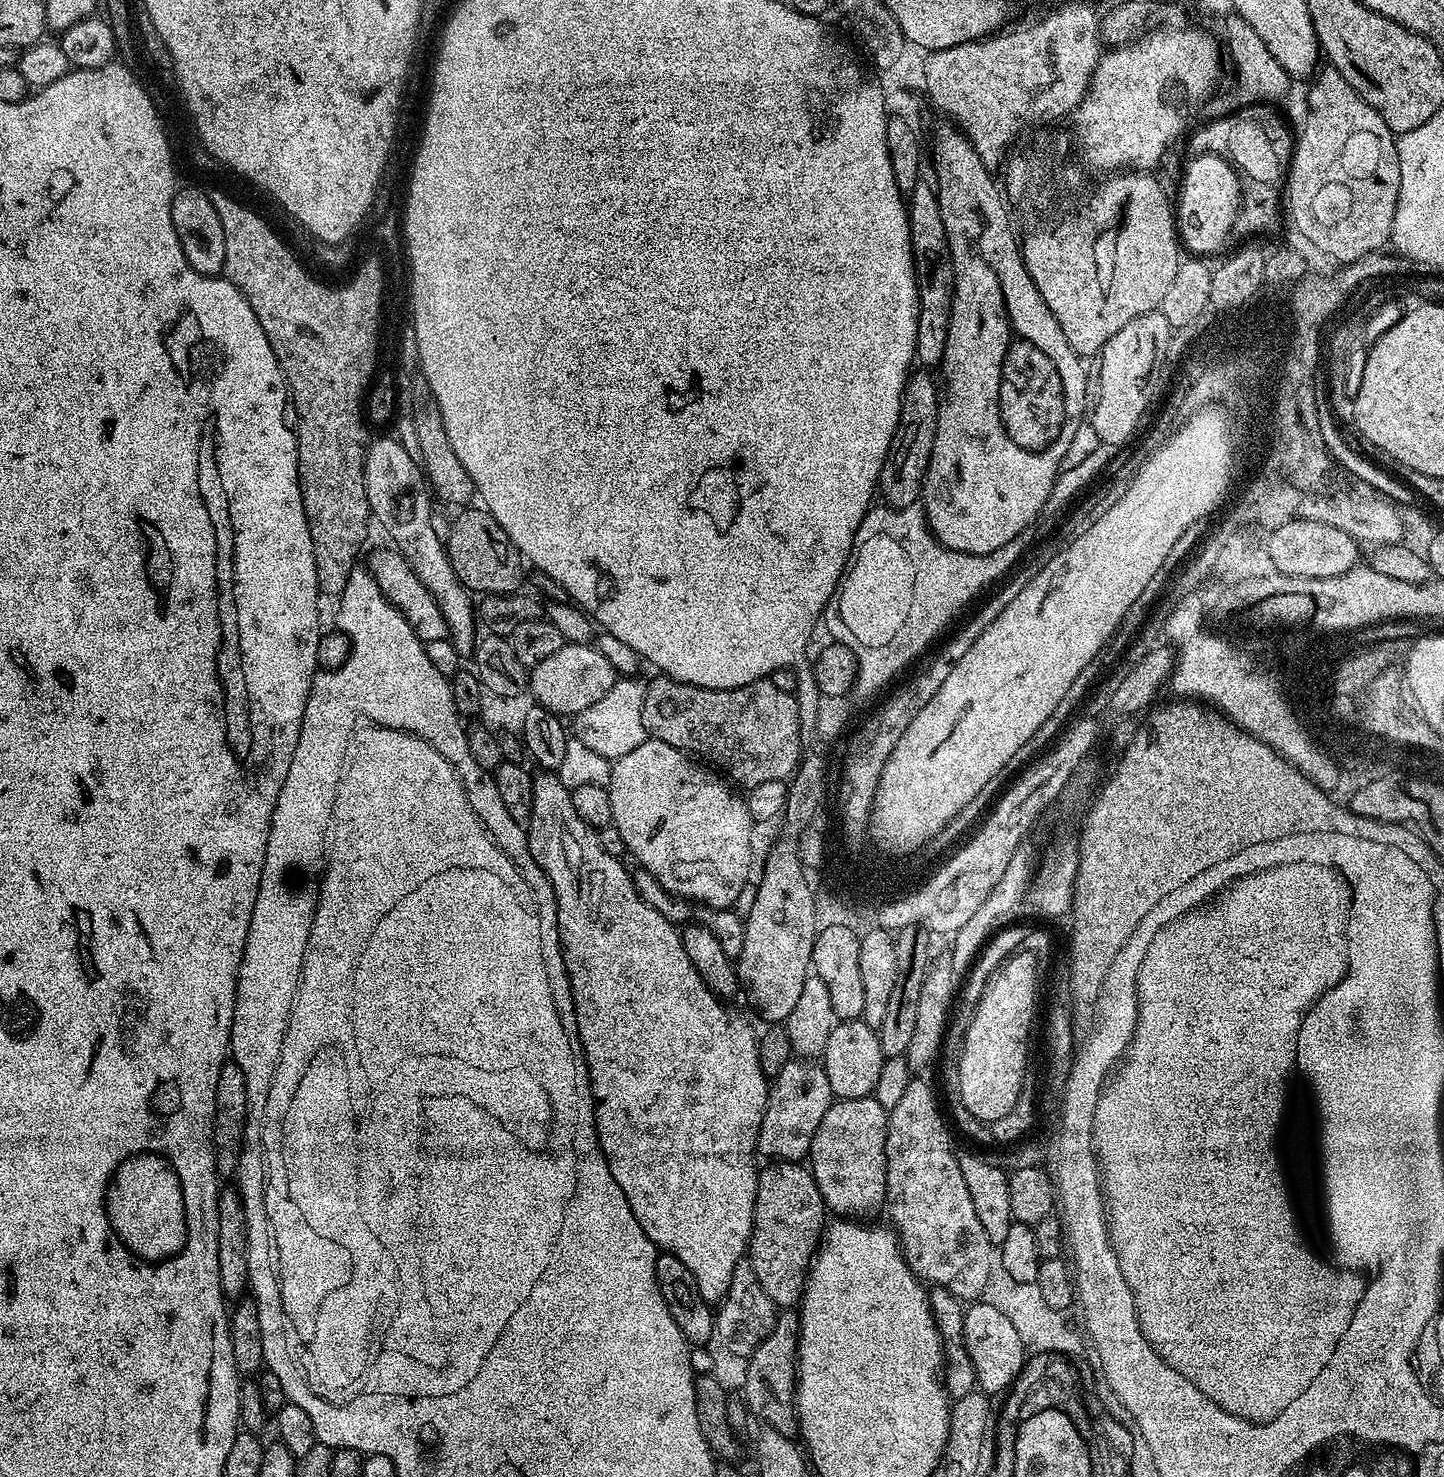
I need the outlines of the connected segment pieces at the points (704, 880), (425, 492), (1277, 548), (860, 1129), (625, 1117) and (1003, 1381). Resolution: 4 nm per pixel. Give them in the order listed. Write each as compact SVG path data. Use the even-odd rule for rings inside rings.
M647 738L640 746L631 750L624 757L618 757L611 765L612 773L610 774L607 790L610 794L610 810L612 811L611 825L618 828L622 839L627 848L627 855L633 856L639 867L650 870L650 874L654 874L654 878L658 878L658 882L662 882L662 886L671 896L677 897L685 902L693 902L697 900L700 904L709 904L712 908L720 908L719 910L728 910L733 907L732 904L744 892L744 887L749 887L750 881L747 878L747 866L750 863L750 830L753 824L753 818L748 812L747 803L743 799L740 800L731 792L733 789L719 775L713 774L707 767L701 766L689 753L680 752L674 746L670 746L661 740L653 740Z
M391 435L381 440L373 439L364 456L364 481L369 513L373 517L380 516L389 538L393 540L389 541L396 551L404 555L422 586L430 590L434 602L438 602L438 610L442 610L442 616L446 618L448 635L461 657L471 657L478 643L478 616L474 611L474 596L460 581L458 574L454 574L445 541L432 525L434 500L417 458L411 457L398 439Z
M1295 518L1276 527L1271 531L1267 544L1269 565L1272 568L1274 566L1280 572L1279 575L1306 579L1336 577L1346 574L1359 563L1358 549L1360 549L1359 543L1336 526L1304 518Z
M872 1096L837 1099L826 1110L812 1139L810 1171L829 1213L840 1218L872 1218L885 1203L888 1112Z
M544 770L539 773L532 782L532 815L526 821L528 829L528 845L530 846L530 854L534 854L534 858L538 862L538 866L542 866L542 870L550 878L550 882L554 886L554 894L556 895L556 913L558 914L558 934L560 935L560 943L558 951L564 955L564 968L566 971L566 979L572 987L572 1003L576 1005L576 1029L580 1035L580 1045L584 1051L584 1061L588 1067L588 1085L592 1088L592 1098L596 1110L596 1119L594 1121L594 1135L600 1141L600 1149L604 1152L604 1157L608 1160L610 1166L610 1174L614 1174L614 1182L618 1182L618 1186L622 1186L622 1194L626 1194L626 1198L630 1202L630 1206L634 1210L634 1214L638 1218L638 1222L643 1226L644 1232L652 1239L652 1243L657 1249L663 1250L667 1255L678 1258L678 1262L682 1262L682 1266L686 1266L686 1270L690 1270L690 1274L694 1274L694 1282L696 1290L700 1297L708 1301L709 1305L719 1305L724 1299L725 1294L730 1290L730 1278L734 1278L734 1266L738 1266L745 1259L748 1250L748 1240L752 1236L752 1219L754 1218L754 1202L756 1201L756 1177L758 1175L758 1141L760 1139L760 1127L762 1126L762 1118L766 1110L766 1102L768 1101L768 1090L770 1087L769 1077L764 1075L762 1066L760 1065L760 1046L758 1043L758 1032L755 1032L746 1021L740 1016L735 1016L731 1012L729 1005L721 1000L719 996L715 996L706 986L706 982L702 980L698 974L698 970L694 966L694 962L690 962L690 958L684 949L683 935L678 931L677 925L673 921L667 920L658 910L654 910L654 906L650 906L642 900L638 894L638 890L632 881L632 872L629 869L624 869L625 861L618 857L611 857L610 854L602 850L599 845L599 834L597 829L591 828L583 818L578 814L578 810L574 810L574 802L572 801L571 791L563 785L563 782L556 774L551 771Z
M969 1303L964 1314L964 1341L970 1354L970 1362L974 1362L977 1389L985 1394L1007 1393L1024 1369L1026 1359L1022 1338L1018 1338L1018 1330L1014 1330L1010 1318L1006 1318L1006 1314L1002 1314L1002 1310L998 1310L993 1304Z

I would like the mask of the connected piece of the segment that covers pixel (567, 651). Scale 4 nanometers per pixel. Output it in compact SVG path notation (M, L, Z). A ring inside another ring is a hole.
M567 643L558 650L557 653L551 654L545 660L539 661L530 672L530 693L539 707L556 713L561 718L573 718L580 711L591 706L600 698L605 697L606 692L610 690L617 682L617 674L614 666L610 666L610 662L606 662L606 654L602 654L599 648L589 644L572 644Z

